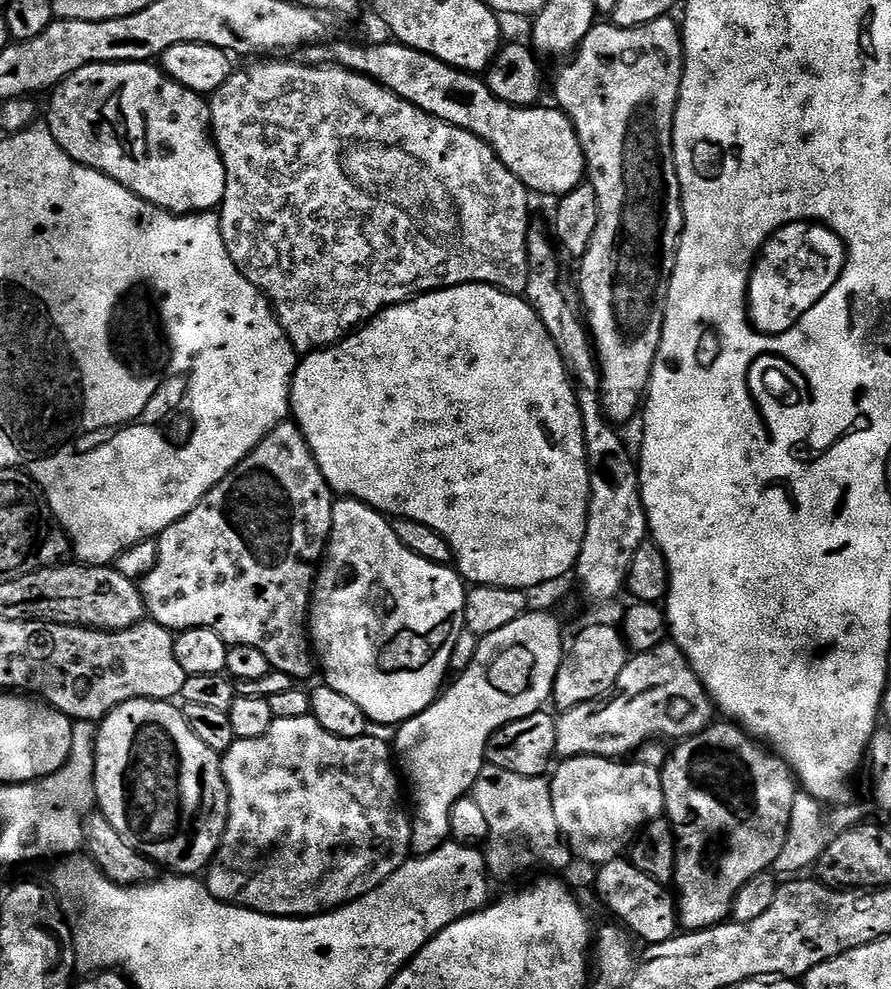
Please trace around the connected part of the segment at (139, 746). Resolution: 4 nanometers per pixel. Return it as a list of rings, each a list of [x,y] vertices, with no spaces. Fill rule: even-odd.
[[[131,700],[99,721],[95,803],[131,848],[161,869],[169,868],[169,873],[195,877],[207,869],[220,848],[228,821],[228,787],[220,769],[221,757],[194,735],[176,706],[167,700]]]

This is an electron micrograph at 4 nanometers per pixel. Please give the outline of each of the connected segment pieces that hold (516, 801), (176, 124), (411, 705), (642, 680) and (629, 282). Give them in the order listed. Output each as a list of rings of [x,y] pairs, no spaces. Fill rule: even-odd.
[[[485,763],[470,794],[486,817],[488,839],[482,851],[484,864],[493,881],[512,880],[535,868],[549,868],[552,871],[549,873],[560,874],[568,863],[573,863],[572,850],[562,839],[554,818],[551,786],[544,776],[510,774],[510,770]]]
[[[145,62],[91,64],[68,77],[51,96],[47,127],[70,160],[106,174],[147,204],[166,212],[195,214],[219,209],[226,194],[226,170],[212,138],[212,110],[201,93],[178,86],[163,68]]]
[[[337,499],[332,506],[332,532],[328,536],[328,547],[324,553],[324,559],[316,573],[316,582],[312,589],[312,604],[308,608],[310,643],[318,657],[319,671],[320,668],[324,671],[323,683],[329,688],[338,690],[338,694],[346,694],[350,702],[362,706],[369,721],[374,723],[399,726],[405,720],[422,714],[437,700],[445,687],[444,675],[449,675],[455,642],[465,630],[464,607],[467,597],[465,581],[455,567],[426,562],[426,558],[418,558],[418,554],[406,550],[406,546],[398,542],[395,527],[368,504],[360,500]]]
[[[665,642],[654,650],[635,653],[607,694],[559,713],[556,754],[563,759],[584,755],[628,758],[649,742],[679,742],[696,736],[713,723],[712,712],[712,697],[680,647]]]
[[[666,15],[646,26],[637,28],[620,28],[611,22],[605,22],[605,24],[597,22],[593,24],[590,34],[586,34],[586,38],[581,42],[571,59],[565,63],[569,64],[556,76],[557,101],[555,100],[555,103],[560,111],[565,112],[572,120],[572,125],[584,151],[587,179],[590,181],[592,189],[598,194],[598,206],[600,207],[598,230],[594,230],[590,250],[578,264],[578,268],[580,268],[580,296],[584,299],[582,312],[586,317],[586,327],[594,345],[596,363],[600,372],[604,415],[616,426],[621,426],[620,424],[626,423],[635,412],[637,415],[641,411],[648,379],[652,376],[652,367],[662,342],[664,307],[668,301],[668,284],[672,280],[672,271],[676,265],[676,251],[680,248],[680,236],[684,233],[684,207],[680,201],[680,183],[672,149],[674,118],[676,117],[676,107],[680,101],[680,87],[684,77],[684,38],[681,25],[677,21],[675,24],[672,19],[671,15]]]

